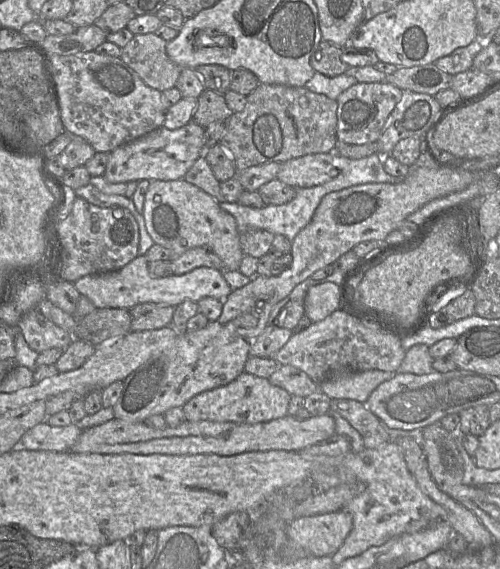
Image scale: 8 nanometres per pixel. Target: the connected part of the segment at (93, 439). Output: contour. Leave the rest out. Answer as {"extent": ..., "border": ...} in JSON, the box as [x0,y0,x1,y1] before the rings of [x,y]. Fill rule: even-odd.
{"extent":[70,413,336,456],"border":[[[328,413],[321,416],[310,416],[304,420],[287,414],[279,419],[256,424],[186,420],[177,427],[167,426],[164,429],[151,428],[143,422],[130,423],[114,418],[104,424],[83,430],[70,452],[78,454],[131,453],[137,455],[217,454],[220,456],[232,456],[250,451],[285,450],[299,452],[334,434],[336,434],[335,421]]]}

